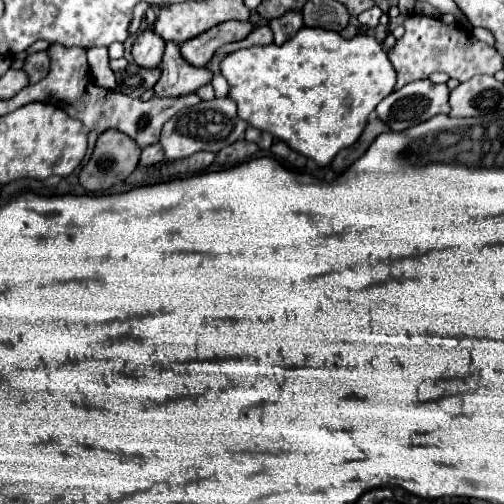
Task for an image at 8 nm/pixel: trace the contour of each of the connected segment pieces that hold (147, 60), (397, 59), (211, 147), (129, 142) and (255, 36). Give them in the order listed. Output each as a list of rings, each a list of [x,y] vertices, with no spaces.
[[[145,29],[133,43],[133,59],[141,67],[159,67],[165,51],[165,41],[153,29]]]
[[[411,13],[405,19],[403,27],[405,27],[405,35],[387,51],[387,57],[397,71],[395,89],[401,89],[411,81],[427,79],[435,71],[443,71],[457,81],[467,81],[473,75],[481,75],[481,73],[495,75],[503,67],[503,57],[497,53],[497,49],[485,45],[457,23],[445,25],[437,17]]]
[[[217,97],[211,101],[201,101],[199,105],[185,109],[181,113],[177,113],[175,117],[171,117],[161,131],[161,147],[165,153],[165,159],[173,161],[173,159],[185,159],[191,157],[197,151],[221,151],[223,147],[243,139],[245,135],[245,127],[247,121],[243,121],[237,115],[237,107],[229,97]]]
[[[121,131],[99,135],[89,163],[79,173],[79,183],[91,193],[107,191],[127,179],[139,161],[139,145]]]
[[[261,26],[253,30],[245,39],[229,43],[219,48],[215,55],[227,55],[242,48],[249,48],[254,45],[268,45],[274,41],[273,33],[268,26]]]

